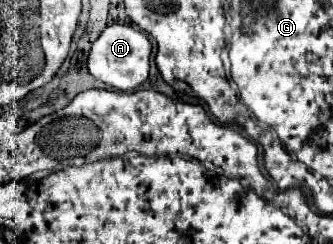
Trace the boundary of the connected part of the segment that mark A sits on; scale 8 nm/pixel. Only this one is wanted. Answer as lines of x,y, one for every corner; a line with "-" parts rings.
111,24
103,30
103,34
93,44
89,58
87,58
87,68
89,68
91,76
95,76
97,80
101,80
117,90
131,92
147,80
149,56
151,56
151,42
147,40
147,36
143,32
139,32
127,24

